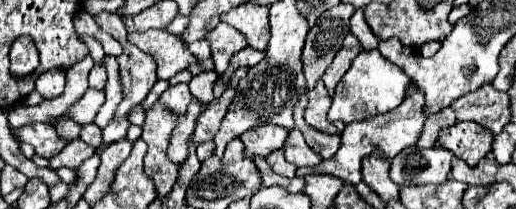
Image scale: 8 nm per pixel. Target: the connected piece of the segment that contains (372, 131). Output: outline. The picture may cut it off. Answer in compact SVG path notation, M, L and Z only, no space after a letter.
M415 92L413 96L405 98L405 102L401 106L397 106L397 110L391 110L389 114L381 114L381 116L373 116L369 120L347 124L347 128L341 134L341 146L335 152L335 156L327 158L327 160L321 160L317 166L311 166L311 168L297 168L297 176L331 174L331 176L341 178L343 182L353 184L353 186L359 184L361 182L361 160L365 156L373 154L375 150L383 150L387 160L391 160L403 148L417 144L417 138L421 136L423 124L427 120L423 104L425 104L425 94Z

